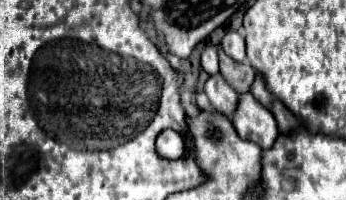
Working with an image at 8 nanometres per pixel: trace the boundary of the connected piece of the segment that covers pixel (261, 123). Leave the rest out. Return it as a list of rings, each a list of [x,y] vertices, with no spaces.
[[[240,95],[238,111],[234,113],[232,123],[242,139],[248,139],[262,149],[270,149],[278,139],[276,119],[252,95]]]

